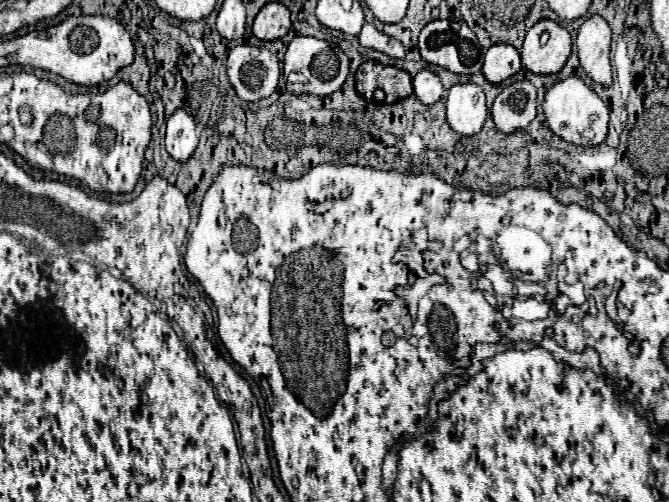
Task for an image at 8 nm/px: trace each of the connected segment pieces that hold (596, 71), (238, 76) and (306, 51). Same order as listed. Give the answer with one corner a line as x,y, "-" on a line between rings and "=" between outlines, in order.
592,15
578,29
578,57
582,69
600,85
612,83
610,71
610,27
600,15
=
232,47
226,69
236,95
244,101
260,101
270,97
280,77
278,57
266,47
=
296,35
288,43
282,71
284,71
284,77
288,77
290,71
300,71
308,77
310,83
304,85
300,91
294,91
294,93
310,93
310,95
324,97
324,95
330,95
342,87
342,83
346,81
346,75
348,75
348,65
350,65
350,59
346,57
346,53
338,45
334,45
330,41
316,39
316,37

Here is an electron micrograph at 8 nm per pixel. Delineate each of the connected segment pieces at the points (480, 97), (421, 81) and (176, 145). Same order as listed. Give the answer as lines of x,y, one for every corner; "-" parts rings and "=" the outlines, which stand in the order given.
456,83
446,99
448,123
460,135
474,135
482,129
486,119
486,99
482,87
474,83
=
428,69
418,71
418,75
412,79
412,85
414,85
414,95
426,105
432,105
442,97
440,77
=
176,109
168,119
166,151
176,161
186,161
194,153
196,145
198,145
198,133
194,119
184,109

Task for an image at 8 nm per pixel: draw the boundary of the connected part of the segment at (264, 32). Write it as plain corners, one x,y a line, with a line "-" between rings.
266,3
260,9
260,15
256,15
252,33
262,41
274,41
282,39
292,27
290,11
282,3

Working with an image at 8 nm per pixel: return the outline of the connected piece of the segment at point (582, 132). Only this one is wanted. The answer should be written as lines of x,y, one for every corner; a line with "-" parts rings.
576,75
560,79
544,95
544,117
550,129
574,145
600,145
608,133
608,107
606,103

